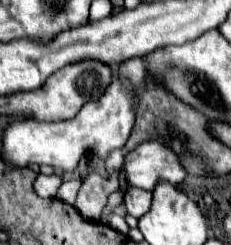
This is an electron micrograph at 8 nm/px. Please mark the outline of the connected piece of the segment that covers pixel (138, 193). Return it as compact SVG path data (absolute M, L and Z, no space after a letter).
M135 186L129 188L129 192L125 194L125 206L131 216L141 218L151 208L151 192L143 188L135 188Z

